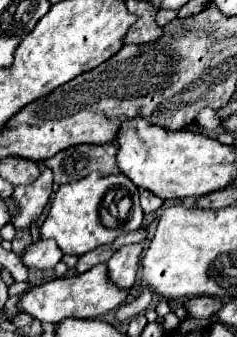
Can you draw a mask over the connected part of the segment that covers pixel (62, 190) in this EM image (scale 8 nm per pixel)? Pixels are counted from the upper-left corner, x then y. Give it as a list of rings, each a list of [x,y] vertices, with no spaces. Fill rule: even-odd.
[[[92,172],[82,180],[76,180],[76,182],[70,182],[70,184],[64,184],[58,188],[58,192],[54,194],[52,210],[40,226],[40,238],[56,240],[62,254],[82,256],[82,254],[94,250],[96,246],[112,244],[114,238],[124,232],[132,232],[132,230],[140,228],[142,218],[144,218],[144,214],[142,214],[142,208],[138,202],[138,188],[124,174],[102,176],[98,172]],[[118,190],[126,190],[126,196],[130,198],[130,210],[126,212],[126,218],[120,218],[120,214],[116,214],[116,216],[110,214],[110,206],[116,204],[116,200],[118,200],[118,198],[114,198]]]

